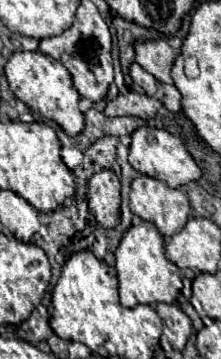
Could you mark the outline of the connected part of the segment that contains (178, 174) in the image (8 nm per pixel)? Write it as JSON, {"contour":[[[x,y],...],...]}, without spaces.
{"contour":[[[140,127],[132,133],[132,143],[130,143],[130,165],[148,177],[154,177],[162,183],[166,183],[172,189],[178,189],[190,181],[198,181],[202,177],[200,167],[192,159],[192,155],[186,151],[184,143],[170,135],[166,129],[152,129],[152,127]]]}

